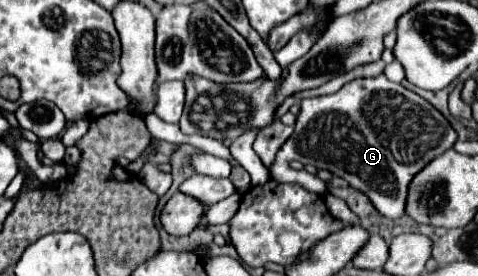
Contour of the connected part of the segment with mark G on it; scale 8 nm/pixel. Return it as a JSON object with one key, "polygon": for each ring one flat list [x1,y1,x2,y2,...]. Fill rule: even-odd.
{"polygon":[[378,75,374,79,354,79,332,95,304,99,296,129,278,155,280,165,296,159,344,177,352,187,366,193,382,215,396,219,404,215,408,181,428,161,450,149,454,141,456,131,434,105]]}

